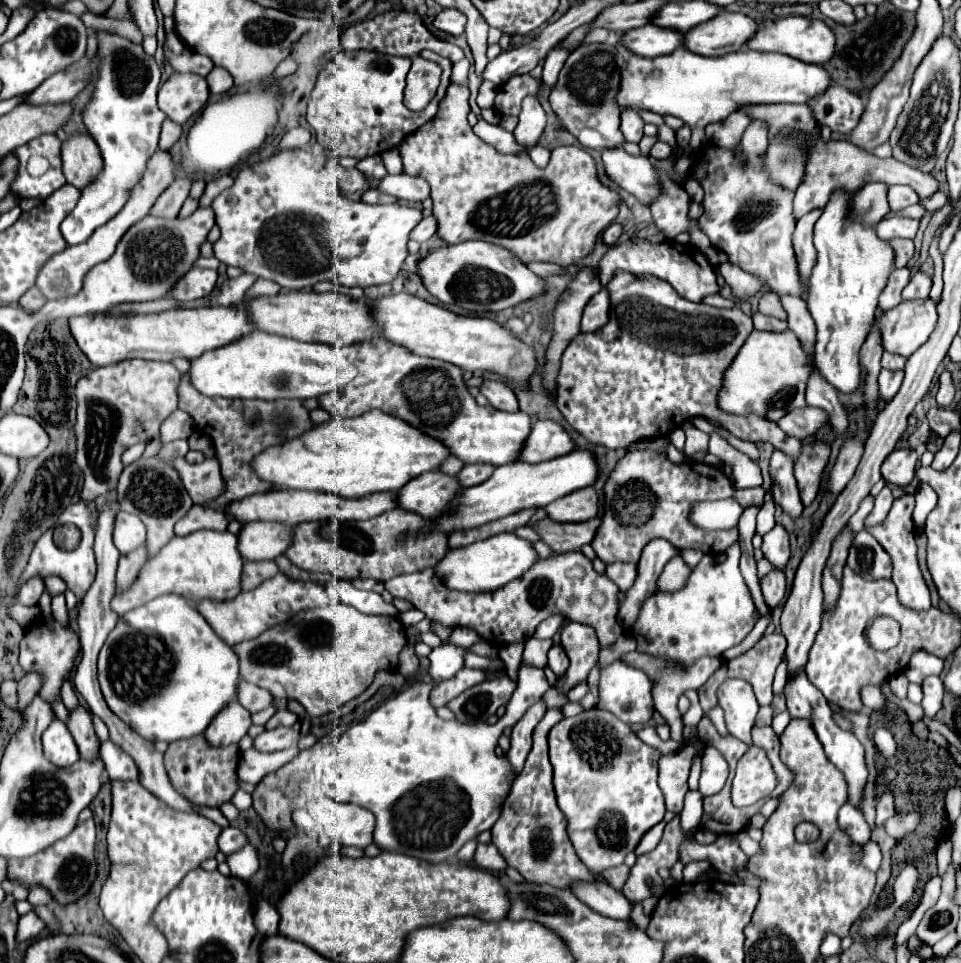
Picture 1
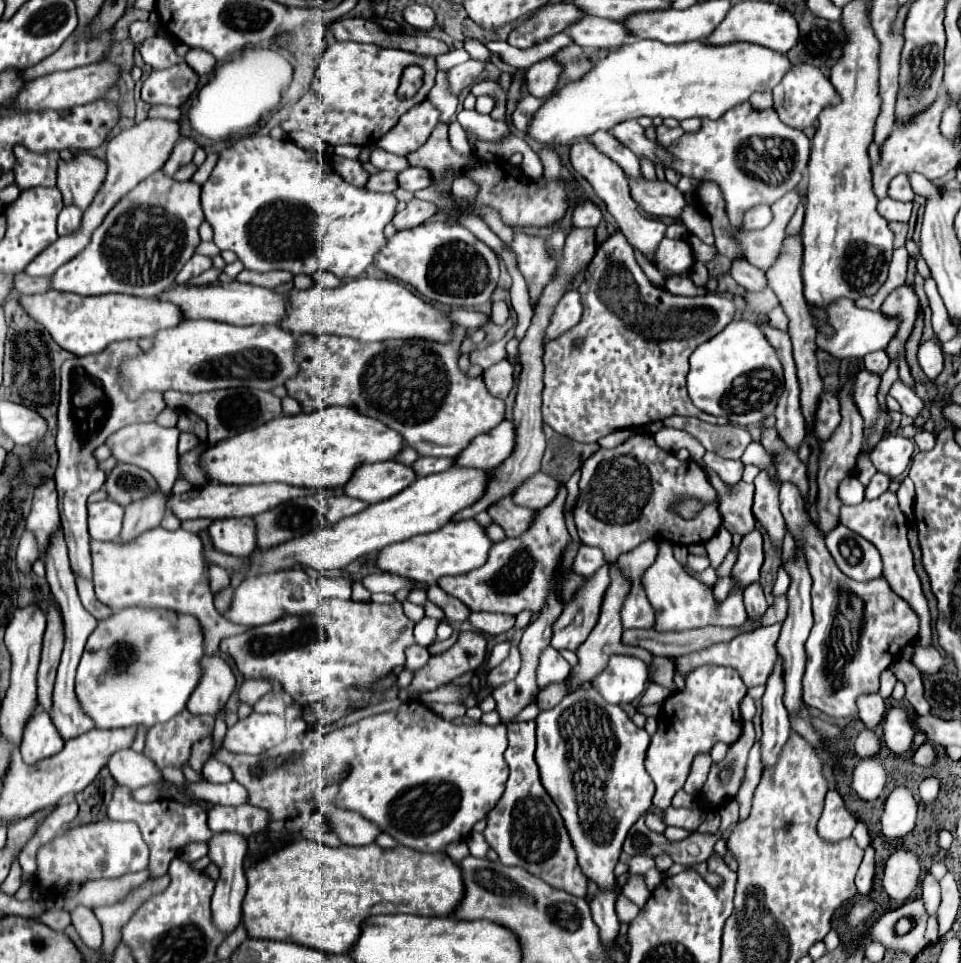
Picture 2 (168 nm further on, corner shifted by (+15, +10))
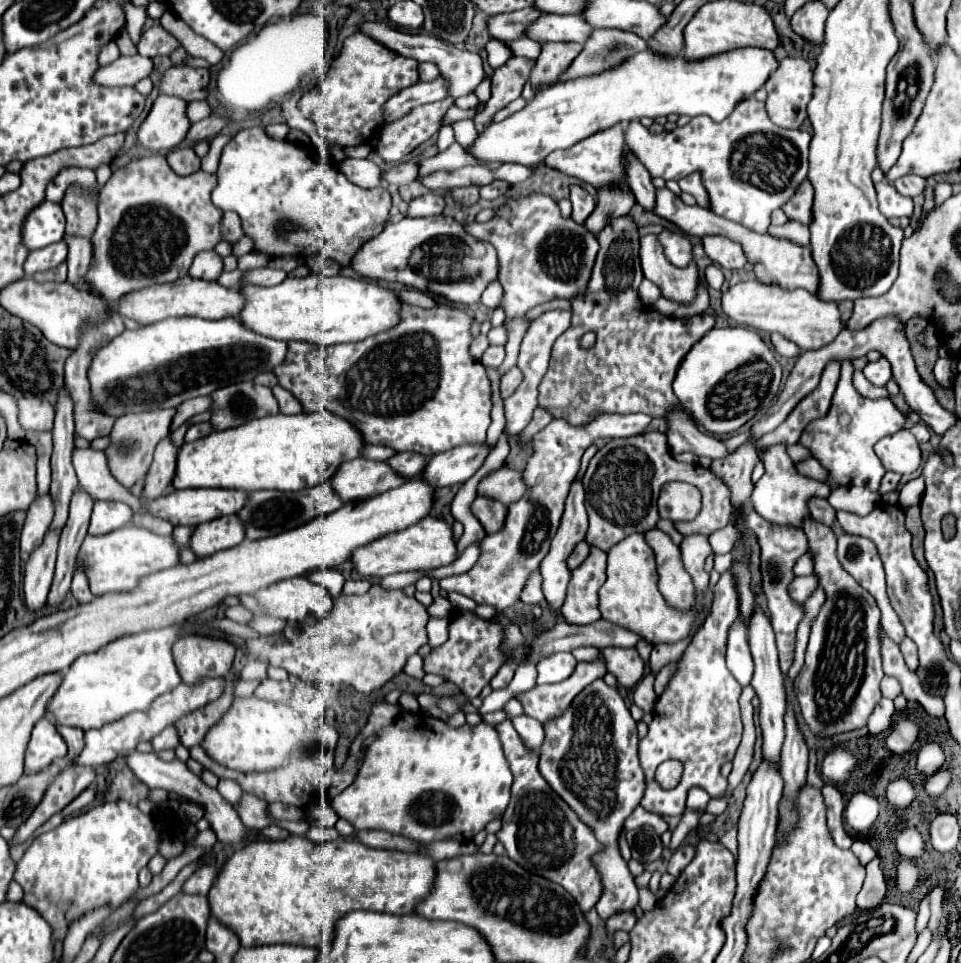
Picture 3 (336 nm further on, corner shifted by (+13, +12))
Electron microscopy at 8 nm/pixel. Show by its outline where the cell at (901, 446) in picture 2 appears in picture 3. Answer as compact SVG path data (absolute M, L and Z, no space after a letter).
M907 429L883 437L875 445L875 453L887 471L895 471L899 475L909 475L921 465L919 445Z

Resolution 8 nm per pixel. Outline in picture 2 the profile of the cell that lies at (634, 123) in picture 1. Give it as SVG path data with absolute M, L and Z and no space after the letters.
M741 103L741 105L733 107L733 111L727 111L721 119L717 119L717 121L703 119L701 125L703 125L701 129L695 133L684 133L668 150L661 147L657 141L647 139L645 129L635 119L619 123L617 127L611 129L611 135L615 139L619 139L625 147L629 147L635 155L649 159L653 165L661 163L665 169L675 169L681 175L695 177L701 181L715 181L721 187L729 223L735 227L741 227L743 215L749 209L753 209L757 205L769 205L771 207L775 201L779 201L785 193L793 191L801 183L807 161L809 161L811 141L807 139L807 135L803 131L797 131L793 127L785 127L777 119L777 113L773 109L763 109L763 111L755 109L753 111L751 103Z

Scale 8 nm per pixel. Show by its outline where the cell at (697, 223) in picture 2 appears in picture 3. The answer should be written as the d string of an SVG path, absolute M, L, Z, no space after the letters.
M707 235L703 237L705 253L721 267L729 271L743 269L743 263L747 263L747 257L739 243L723 237L723 235Z

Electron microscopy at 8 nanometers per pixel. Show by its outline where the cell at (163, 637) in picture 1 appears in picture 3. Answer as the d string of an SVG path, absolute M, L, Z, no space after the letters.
M183 623L163 629L149 629L119 637L95 653L77 657L65 673L55 697L47 705L47 713L63 725L89 731L119 721L127 713L147 709L155 697L169 693L181 683L171 653L171 645L175 645L181 635Z

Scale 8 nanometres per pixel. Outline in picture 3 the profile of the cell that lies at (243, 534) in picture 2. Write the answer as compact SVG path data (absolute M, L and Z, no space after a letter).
M227 515L197 525L189 541L189 547L197 557L209 557L217 551L241 545L243 539L243 523L239 523L237 515Z

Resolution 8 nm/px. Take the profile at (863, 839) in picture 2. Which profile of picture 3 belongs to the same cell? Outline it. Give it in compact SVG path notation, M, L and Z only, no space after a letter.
M855 841L853 847L851 847L851 851L857 855L857 859L861 861L861 865L867 865L871 859L877 857L875 849L867 841Z

